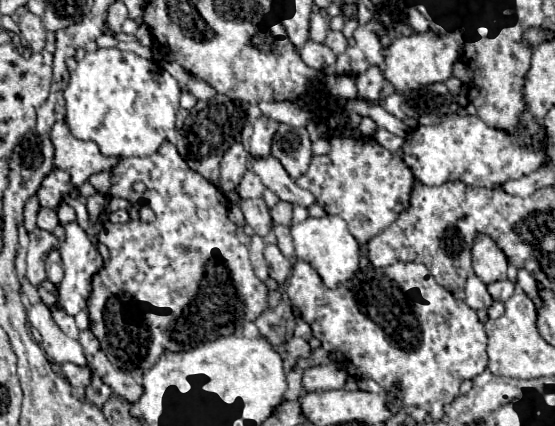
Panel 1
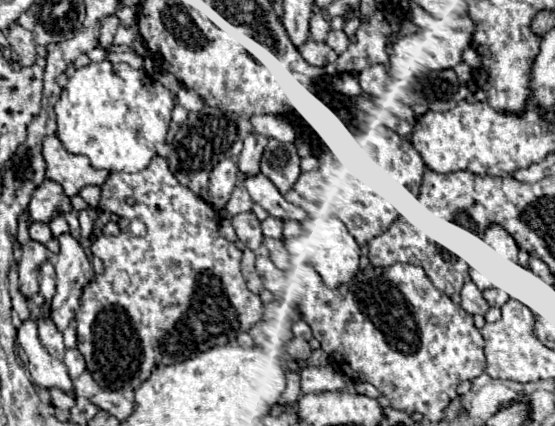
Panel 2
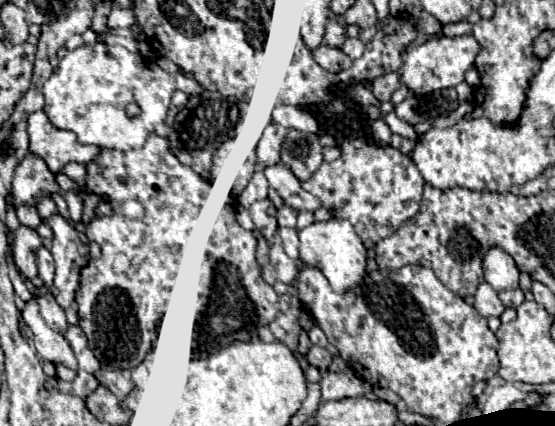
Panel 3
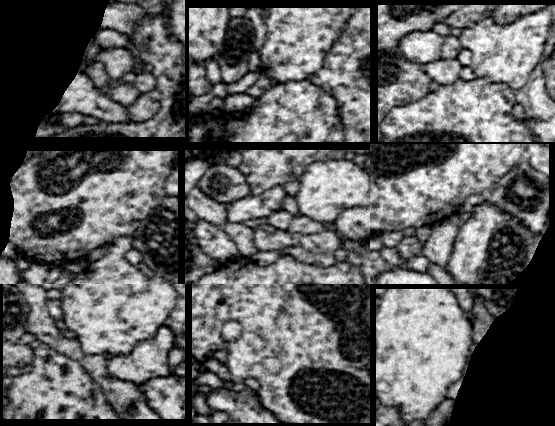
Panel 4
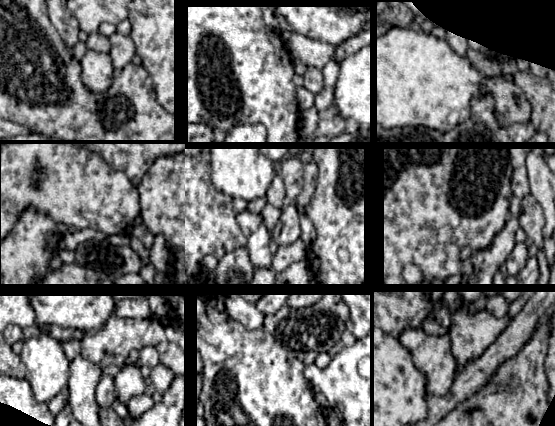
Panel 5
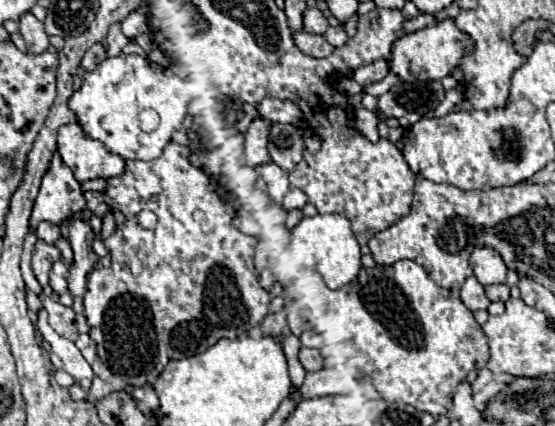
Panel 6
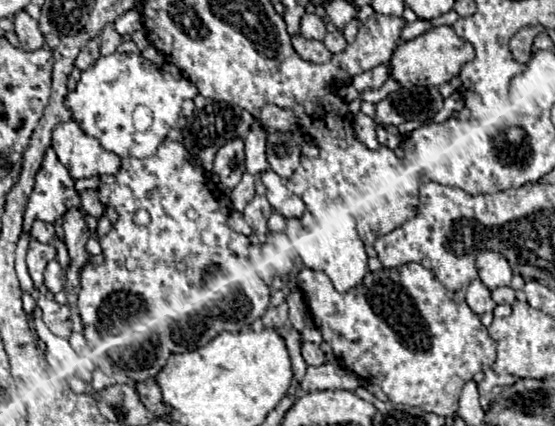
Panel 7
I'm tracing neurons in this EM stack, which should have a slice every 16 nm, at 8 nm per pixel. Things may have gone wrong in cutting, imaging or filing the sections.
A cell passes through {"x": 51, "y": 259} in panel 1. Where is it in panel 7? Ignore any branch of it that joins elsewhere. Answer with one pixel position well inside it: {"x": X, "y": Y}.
{"x": 54, "y": 276}

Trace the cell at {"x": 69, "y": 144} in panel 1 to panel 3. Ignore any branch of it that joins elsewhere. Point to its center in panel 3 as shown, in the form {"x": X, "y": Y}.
{"x": 58, "y": 146}

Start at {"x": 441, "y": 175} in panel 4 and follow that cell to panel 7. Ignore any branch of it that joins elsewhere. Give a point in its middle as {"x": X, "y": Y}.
{"x": 401, "y": 329}

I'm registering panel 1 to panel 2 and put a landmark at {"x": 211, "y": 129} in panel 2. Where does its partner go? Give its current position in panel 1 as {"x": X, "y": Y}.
{"x": 220, "y": 115}

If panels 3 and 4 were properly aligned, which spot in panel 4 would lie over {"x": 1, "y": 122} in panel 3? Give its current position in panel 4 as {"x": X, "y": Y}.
{"x": 103, "y": 401}

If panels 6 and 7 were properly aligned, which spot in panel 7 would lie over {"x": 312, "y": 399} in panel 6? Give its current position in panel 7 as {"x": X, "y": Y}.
{"x": 314, "y": 393}

